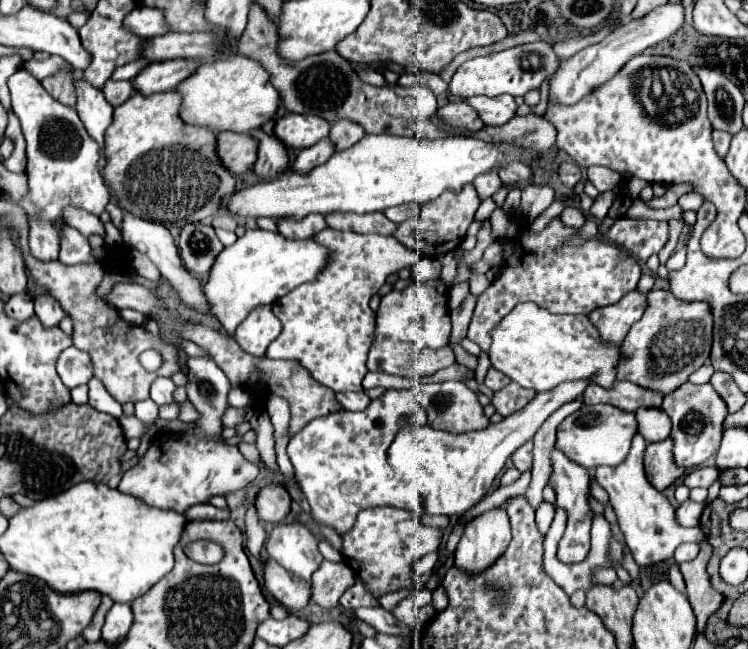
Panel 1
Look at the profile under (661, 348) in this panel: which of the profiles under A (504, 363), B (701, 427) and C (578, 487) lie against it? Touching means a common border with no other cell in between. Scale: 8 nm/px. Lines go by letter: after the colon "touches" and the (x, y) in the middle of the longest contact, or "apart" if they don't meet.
A: touches (619, 361)
B: touches (676, 388)
C: apart

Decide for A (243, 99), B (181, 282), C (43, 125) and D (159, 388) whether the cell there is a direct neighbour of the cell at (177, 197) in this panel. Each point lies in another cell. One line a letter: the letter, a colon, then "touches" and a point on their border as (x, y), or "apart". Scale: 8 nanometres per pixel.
A: touches (186, 121)
B: touches (146, 219)
C: touches (107, 185)
D: apart

